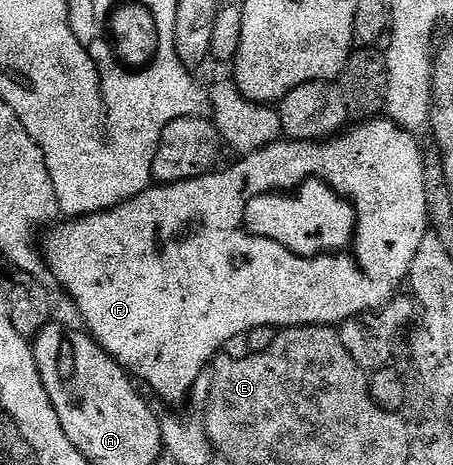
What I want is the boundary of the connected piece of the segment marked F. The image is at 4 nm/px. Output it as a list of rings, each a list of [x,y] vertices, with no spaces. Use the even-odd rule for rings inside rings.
[[[388,117],[361,121],[356,125],[358,127],[350,126],[344,133],[324,141],[294,139],[267,144],[258,151],[238,158],[238,163],[234,167],[227,168],[226,171],[214,169],[209,174],[191,181],[153,185],[109,211],[96,211],[94,215],[83,215],[72,221],[65,221],[69,223],[58,222],[43,239],[43,254],[48,270],[51,275],[53,271],[54,277],[65,286],[66,293],[73,298],[74,305],[81,310],[88,334],[97,340],[99,346],[121,368],[124,368],[134,380],[142,379],[147,386],[153,387],[154,393],[169,403],[181,403],[185,398],[188,400],[197,379],[206,374],[207,368],[224,348],[221,347],[224,343],[237,338],[240,340],[256,327],[284,329],[340,325],[351,317],[361,315],[364,311],[375,311],[379,307],[386,306],[398,294],[397,286],[408,280],[411,261],[415,261],[415,253],[419,253],[419,241],[423,241],[426,231],[430,230],[427,193],[424,191],[423,147],[413,140],[416,138],[410,132],[403,130],[398,123],[394,123]],[[357,185],[361,193],[371,193],[373,189],[375,193],[379,193],[379,231],[387,231],[387,235],[409,235],[409,237],[373,237],[373,265],[369,253],[371,251],[369,235],[365,235],[365,243],[359,243],[361,225],[363,221],[369,223],[369,205],[367,201],[359,201],[353,197],[357,195]],[[377,241],[413,241],[413,247],[379,247]],[[377,259],[385,259],[385,265],[379,265]]]

